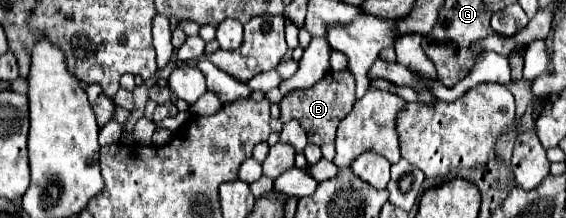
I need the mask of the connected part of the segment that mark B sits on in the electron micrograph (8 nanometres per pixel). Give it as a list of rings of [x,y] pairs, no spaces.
[[[329,72],[315,86],[305,88],[305,90],[293,90],[293,92],[285,94],[283,100],[279,102],[279,108],[281,108],[279,120],[283,124],[287,124],[289,120],[297,120],[303,126],[309,144],[323,146],[323,144],[331,144],[335,140],[335,130],[337,130],[341,118],[351,112],[355,102],[357,102],[357,98],[355,98],[353,74],[351,72]]]

